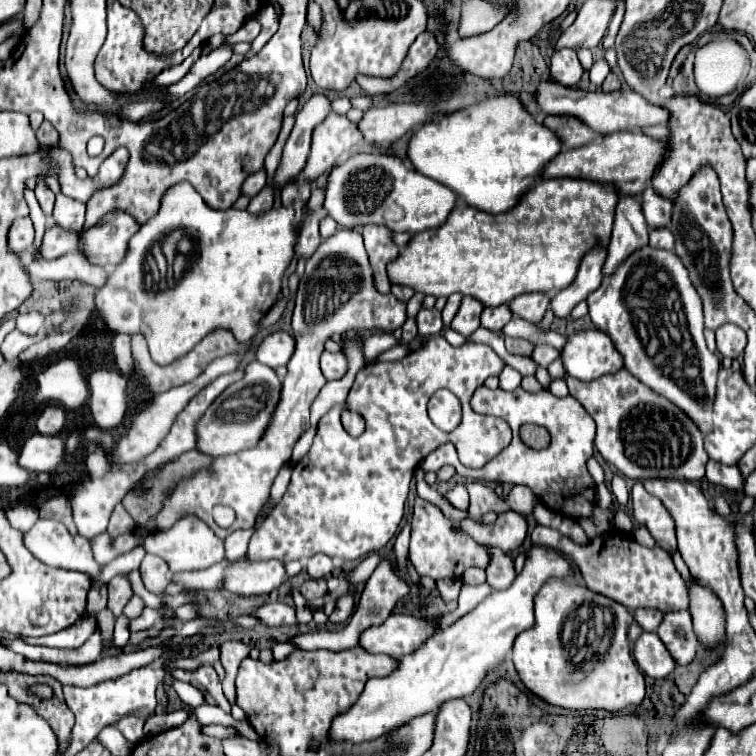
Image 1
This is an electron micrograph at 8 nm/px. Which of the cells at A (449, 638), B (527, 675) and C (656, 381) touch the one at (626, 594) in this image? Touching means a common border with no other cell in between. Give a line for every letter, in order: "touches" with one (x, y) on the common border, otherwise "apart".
A: touches (556, 550)
B: touches (609, 598)
C: apart

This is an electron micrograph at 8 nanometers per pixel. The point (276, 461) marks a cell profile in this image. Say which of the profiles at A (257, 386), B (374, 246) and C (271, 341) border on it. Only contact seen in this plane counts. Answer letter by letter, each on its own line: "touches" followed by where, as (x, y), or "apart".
A: touches (263, 432)
B: touches (371, 264)
C: touches (294, 347)

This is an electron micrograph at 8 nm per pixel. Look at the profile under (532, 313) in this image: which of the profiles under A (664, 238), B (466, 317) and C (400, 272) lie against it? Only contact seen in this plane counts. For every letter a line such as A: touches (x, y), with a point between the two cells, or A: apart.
A: apart
B: apart
C: touches (529, 292)

